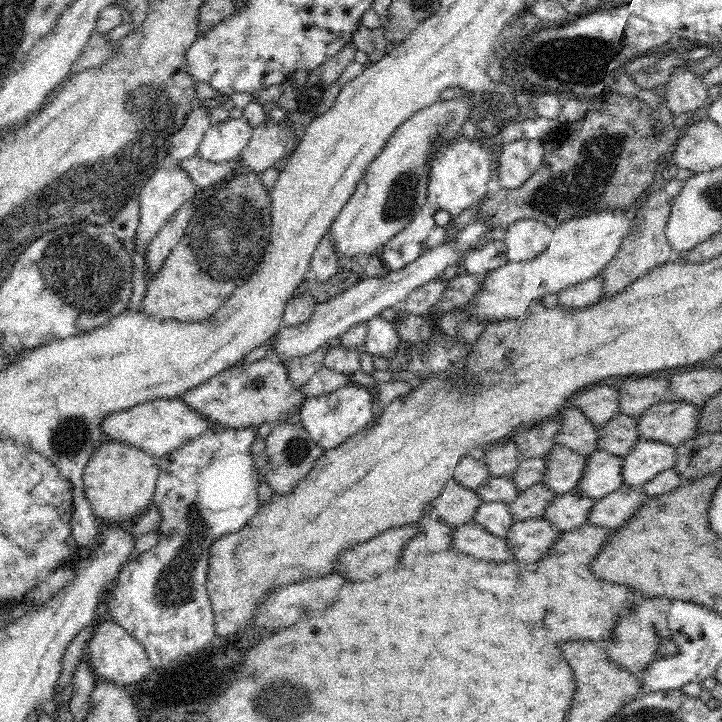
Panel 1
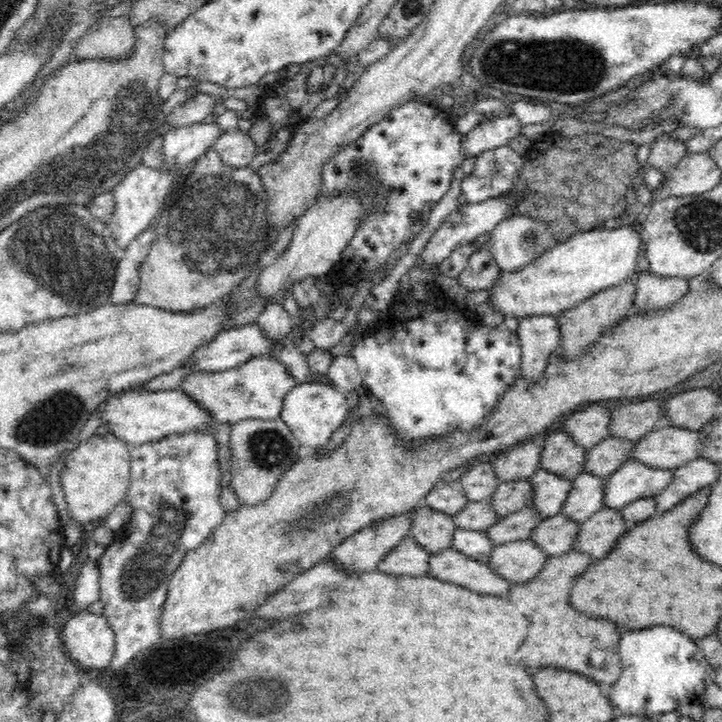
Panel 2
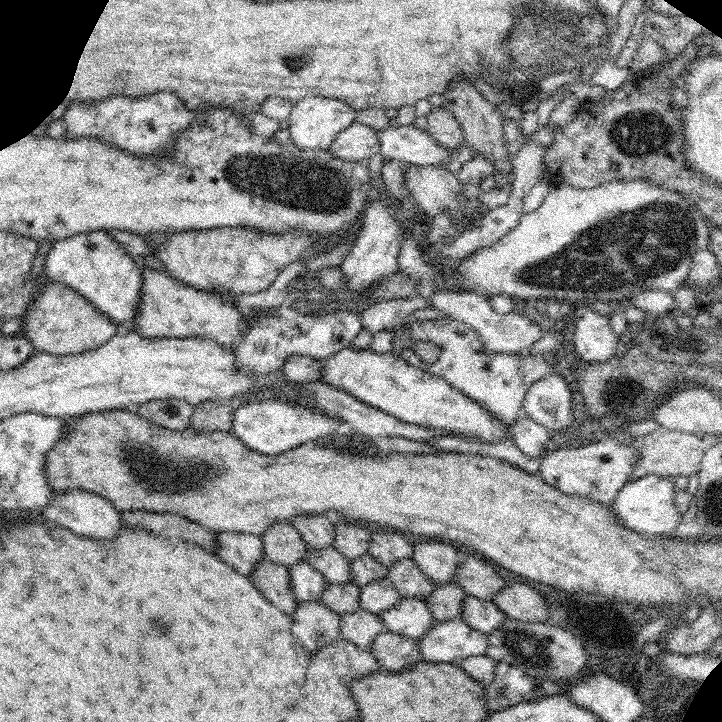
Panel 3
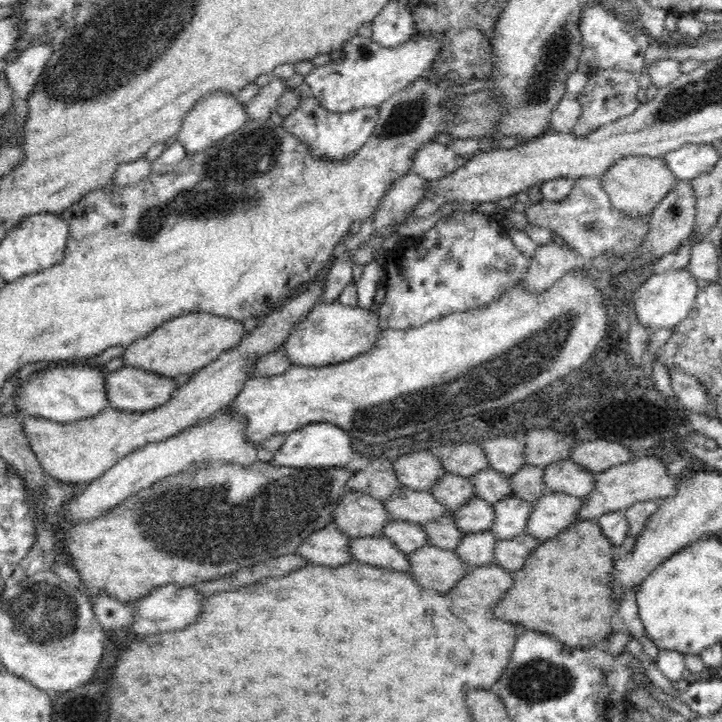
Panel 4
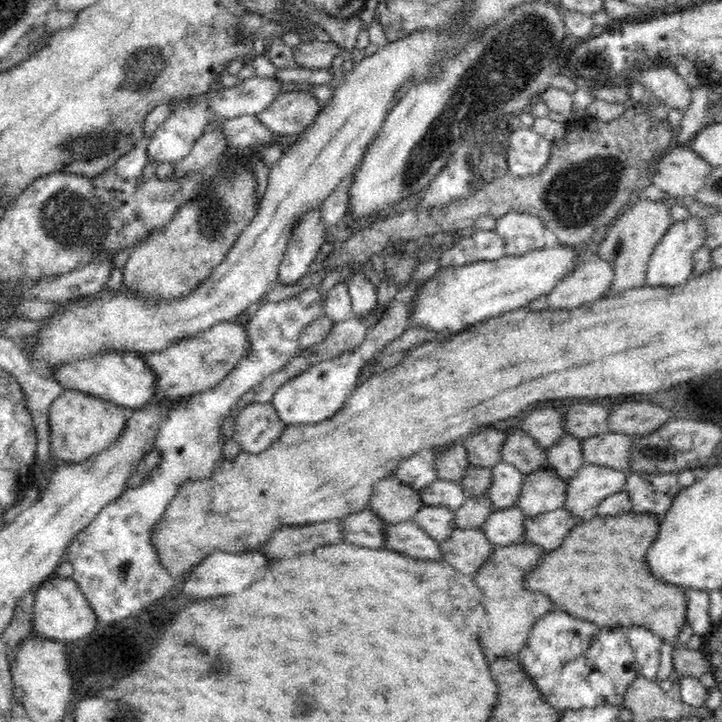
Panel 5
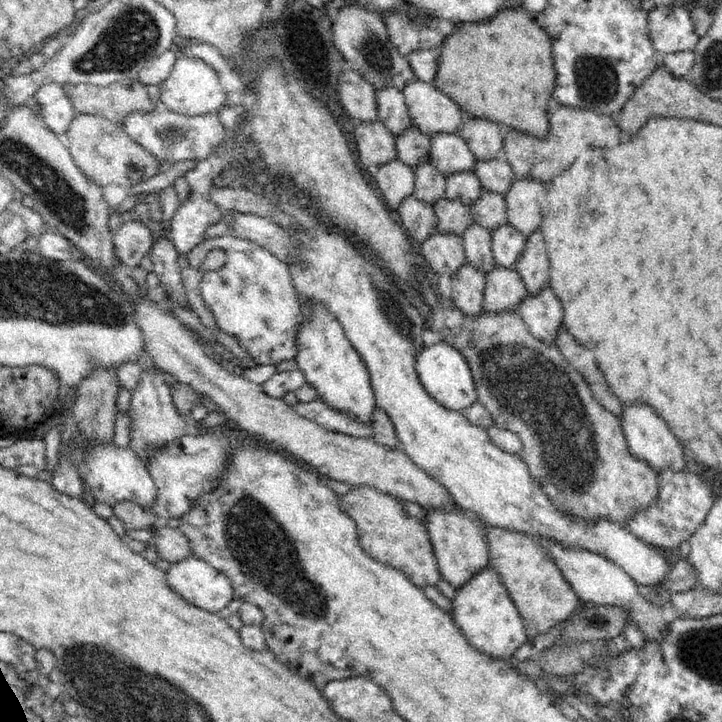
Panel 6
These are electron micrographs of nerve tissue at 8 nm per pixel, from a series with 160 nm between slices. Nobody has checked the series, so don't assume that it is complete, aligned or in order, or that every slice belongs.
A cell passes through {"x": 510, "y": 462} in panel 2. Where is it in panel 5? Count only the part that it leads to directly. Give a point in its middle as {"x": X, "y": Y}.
{"x": 485, "y": 448}

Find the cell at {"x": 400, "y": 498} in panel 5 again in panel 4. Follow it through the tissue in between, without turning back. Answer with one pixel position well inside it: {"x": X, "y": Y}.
{"x": 359, "y": 515}

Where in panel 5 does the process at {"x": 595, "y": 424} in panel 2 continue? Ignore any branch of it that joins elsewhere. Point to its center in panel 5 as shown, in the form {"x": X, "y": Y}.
{"x": 547, "y": 425}

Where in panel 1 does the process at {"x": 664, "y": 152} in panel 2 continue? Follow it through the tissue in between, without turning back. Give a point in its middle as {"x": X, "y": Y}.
{"x": 686, "y": 93}

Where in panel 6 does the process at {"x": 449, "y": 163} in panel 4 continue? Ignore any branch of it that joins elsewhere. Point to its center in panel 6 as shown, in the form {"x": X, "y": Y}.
{"x": 155, "y": 422}

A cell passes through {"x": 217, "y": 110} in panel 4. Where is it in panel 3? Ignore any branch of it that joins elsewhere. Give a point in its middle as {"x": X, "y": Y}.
{"x": 315, "y": 122}

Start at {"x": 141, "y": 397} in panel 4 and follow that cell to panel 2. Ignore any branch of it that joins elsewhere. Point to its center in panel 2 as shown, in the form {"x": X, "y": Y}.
{"x": 256, "y": 391}

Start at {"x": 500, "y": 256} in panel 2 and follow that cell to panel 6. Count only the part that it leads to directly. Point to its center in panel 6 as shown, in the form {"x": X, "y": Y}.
{"x": 198, "y": 211}

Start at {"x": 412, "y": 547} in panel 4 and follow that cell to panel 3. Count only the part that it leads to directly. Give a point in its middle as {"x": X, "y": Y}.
{"x": 309, "y": 585}

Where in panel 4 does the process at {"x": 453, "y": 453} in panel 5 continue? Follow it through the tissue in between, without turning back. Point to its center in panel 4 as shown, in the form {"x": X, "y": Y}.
{"x": 418, "y": 471}

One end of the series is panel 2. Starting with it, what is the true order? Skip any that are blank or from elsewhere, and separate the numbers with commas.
2, 1, 5, 3, 6, 4

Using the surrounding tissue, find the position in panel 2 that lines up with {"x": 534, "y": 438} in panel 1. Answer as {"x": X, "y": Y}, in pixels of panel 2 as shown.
{"x": 502, "y": 465}

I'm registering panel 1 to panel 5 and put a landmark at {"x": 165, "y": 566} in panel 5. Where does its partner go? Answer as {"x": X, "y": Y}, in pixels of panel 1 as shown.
{"x": 209, "y": 606}

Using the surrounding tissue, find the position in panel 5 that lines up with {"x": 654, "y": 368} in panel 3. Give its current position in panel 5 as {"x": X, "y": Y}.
{"x": 604, "y": 153}

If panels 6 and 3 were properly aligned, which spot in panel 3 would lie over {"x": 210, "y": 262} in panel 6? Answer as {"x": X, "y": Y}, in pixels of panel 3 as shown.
{"x": 522, "y": 380}

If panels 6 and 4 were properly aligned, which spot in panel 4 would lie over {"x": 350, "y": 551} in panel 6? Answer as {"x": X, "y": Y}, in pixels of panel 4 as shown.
{"x": 186, "y": 287}

